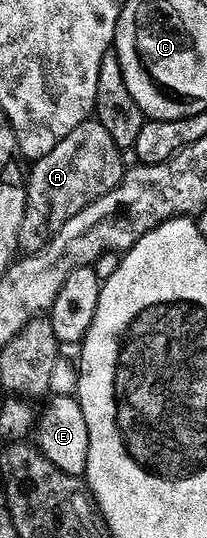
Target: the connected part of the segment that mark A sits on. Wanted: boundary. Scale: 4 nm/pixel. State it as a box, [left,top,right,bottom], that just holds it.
[20,119,126,250]

